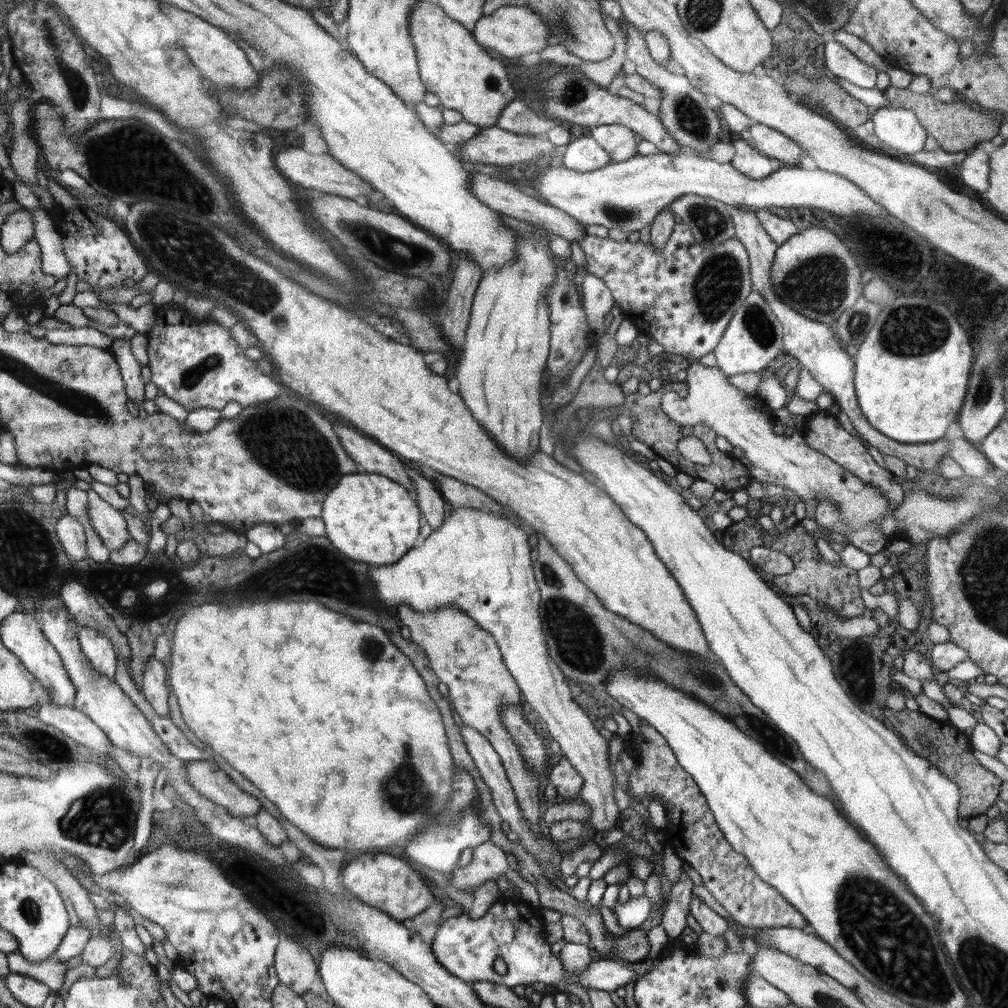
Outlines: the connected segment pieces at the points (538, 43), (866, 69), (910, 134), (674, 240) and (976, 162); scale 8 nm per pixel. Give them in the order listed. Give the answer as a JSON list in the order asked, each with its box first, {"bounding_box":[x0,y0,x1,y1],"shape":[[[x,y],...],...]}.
[{"bounding_box":[471,5,550,58],"shape":[[[527,5],[501,6],[488,16],[483,14],[477,24],[474,24],[471,34],[480,46],[495,50],[506,58],[516,58],[530,54],[530,52],[540,53],[546,47],[546,44],[549,44],[550,36],[547,25],[539,17]]]},{"bounding_box":[822,39,878,88],"shape":[[[835,39],[826,41],[822,63],[834,76],[844,78],[860,88],[876,87],[878,68],[858,59]]]},{"bounding_box":[872,107,928,154],"shape":[[[884,107],[876,109],[872,121],[874,138],[879,143],[900,150],[902,154],[916,154],[924,149],[928,138],[918,117],[906,108]]]},{"bounding_box":[577,223,754,361],"shape":[[[686,223],[674,225],[670,239],[662,248],[654,247],[650,241],[621,242],[610,237],[600,238],[588,234],[577,243],[588,260],[585,269],[602,279],[612,292],[614,302],[618,302],[618,306],[624,310],[624,317],[632,320],[640,333],[662,344],[664,354],[684,356],[687,361],[699,360],[716,348],[730,317],[734,315],[734,309],[738,308],[754,289],[747,250],[735,236],[713,247],[702,247],[693,238]]]},{"bounding_box":[962,144,990,192],"shape":[[[978,144],[974,150],[969,151],[962,162],[962,180],[968,188],[976,192],[986,192],[990,184],[988,183],[990,173],[990,156],[984,152],[984,148]]]}]

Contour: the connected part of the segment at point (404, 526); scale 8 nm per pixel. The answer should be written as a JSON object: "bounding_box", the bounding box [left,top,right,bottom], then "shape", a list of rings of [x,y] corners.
{"bounding_box":[321,473,423,565],"shape":[[[378,473],[348,474],[342,476],[338,486],[326,496],[323,503],[321,518],[325,524],[325,538],[332,542],[334,548],[338,548],[344,556],[366,562],[366,564],[389,565],[405,556],[412,548],[415,540],[418,540],[420,525],[423,520],[419,506],[414,504],[410,494],[396,482],[392,482],[387,476]]]}

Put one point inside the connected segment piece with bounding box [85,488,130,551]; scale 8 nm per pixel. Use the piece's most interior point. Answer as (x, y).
(108, 523)

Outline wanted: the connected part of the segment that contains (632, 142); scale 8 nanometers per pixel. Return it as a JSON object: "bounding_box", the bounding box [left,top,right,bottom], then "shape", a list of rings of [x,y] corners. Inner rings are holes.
{"bounding_box":[591,124,639,163],"shape":[[[611,124],[593,127],[591,137],[608,152],[612,163],[636,156],[639,139],[635,132],[626,126]]]}

